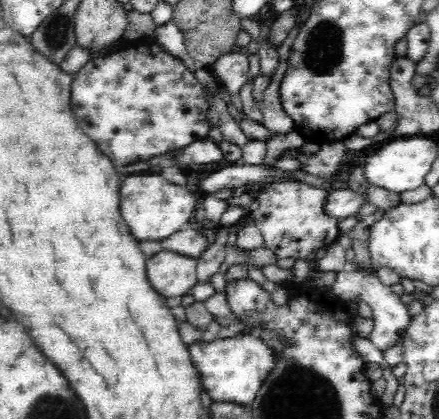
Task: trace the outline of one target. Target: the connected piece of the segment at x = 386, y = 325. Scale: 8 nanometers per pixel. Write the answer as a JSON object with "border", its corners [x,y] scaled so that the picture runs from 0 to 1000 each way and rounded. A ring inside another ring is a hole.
{"border":[[[809,637],[797,647],[779,647],[770,654],[759,675],[759,692],[763,711],[774,721],[827,716],[827,721],[836,721],[845,733],[852,783],[836,809],[850,819],[850,826],[872,838],[877,831],[895,826],[900,816],[918,814],[934,773],[929,735],[913,723],[909,704],[895,699],[888,685],[866,671],[854,644],[838,649]]]}

